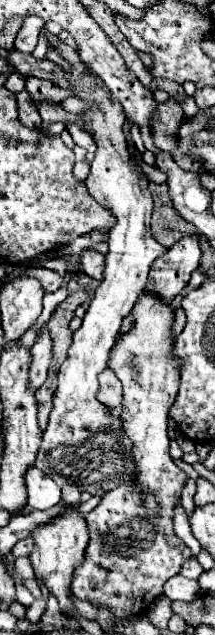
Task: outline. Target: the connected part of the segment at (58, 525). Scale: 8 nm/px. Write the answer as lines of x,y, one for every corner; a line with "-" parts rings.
68,509
62,517
46,523
44,527
38,527
32,537
36,541
34,551
30,553
30,563
32,563
34,575
36,575
38,581
42,581
48,587
50,595
54,595
58,599
62,615
70,619
76,613
74,611
76,607
70,599
72,575
74,575
74,569
84,563
84,551
86,551
86,545
88,545
86,521
76,509

